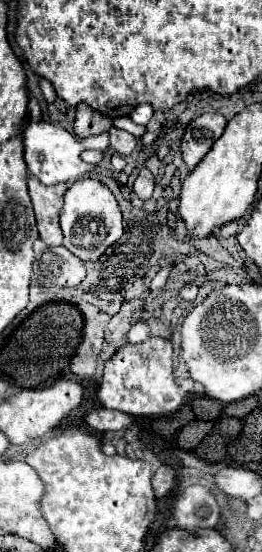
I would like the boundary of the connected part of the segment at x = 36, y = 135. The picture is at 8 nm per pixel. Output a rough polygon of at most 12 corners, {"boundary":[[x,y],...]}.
{"boundary":[[27,121],[25,163],[45,185],[77,181],[109,133],[77,139],[49,121]]}

